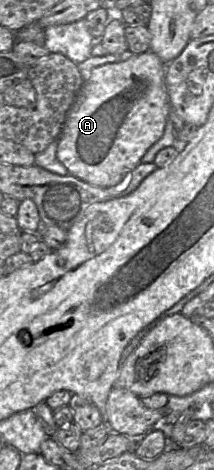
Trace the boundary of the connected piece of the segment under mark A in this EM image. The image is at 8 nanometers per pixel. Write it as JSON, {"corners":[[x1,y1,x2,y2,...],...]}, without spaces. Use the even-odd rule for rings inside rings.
{"corners":[[153,52,125,54,125,60,92,70,68,112,58,138,57,159,70,175,97,187,112,187,127,178,147,150,163,135,171,105,165,84,166,65]]}

